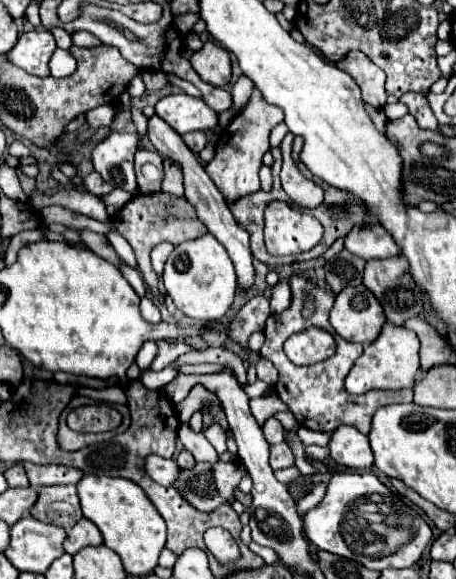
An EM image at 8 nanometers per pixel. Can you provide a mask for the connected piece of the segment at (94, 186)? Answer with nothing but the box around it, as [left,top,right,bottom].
[83,173,113,195]

